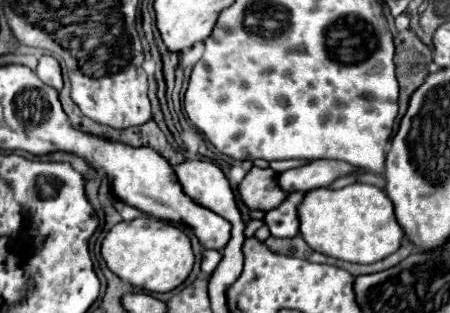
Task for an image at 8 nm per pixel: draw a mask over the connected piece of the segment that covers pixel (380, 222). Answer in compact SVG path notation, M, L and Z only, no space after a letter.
M352 183L344 189L314 189L304 195L304 201L298 207L300 233L308 245L334 259L350 263L376 263L400 249L404 231L396 221L394 205L388 195L364 183Z

